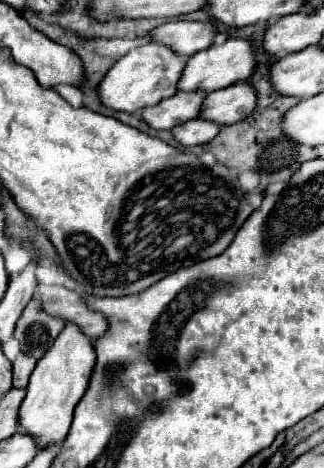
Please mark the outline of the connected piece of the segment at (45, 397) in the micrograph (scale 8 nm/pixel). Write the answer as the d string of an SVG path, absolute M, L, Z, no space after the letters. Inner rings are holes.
M67 323L53 347L37 361L37 367L29 379L27 395L19 409L19 427L23 435L31 435L37 443L37 451L63 443L73 421L73 409L83 397L91 369L95 365L93 341L79 331L79 327Z

